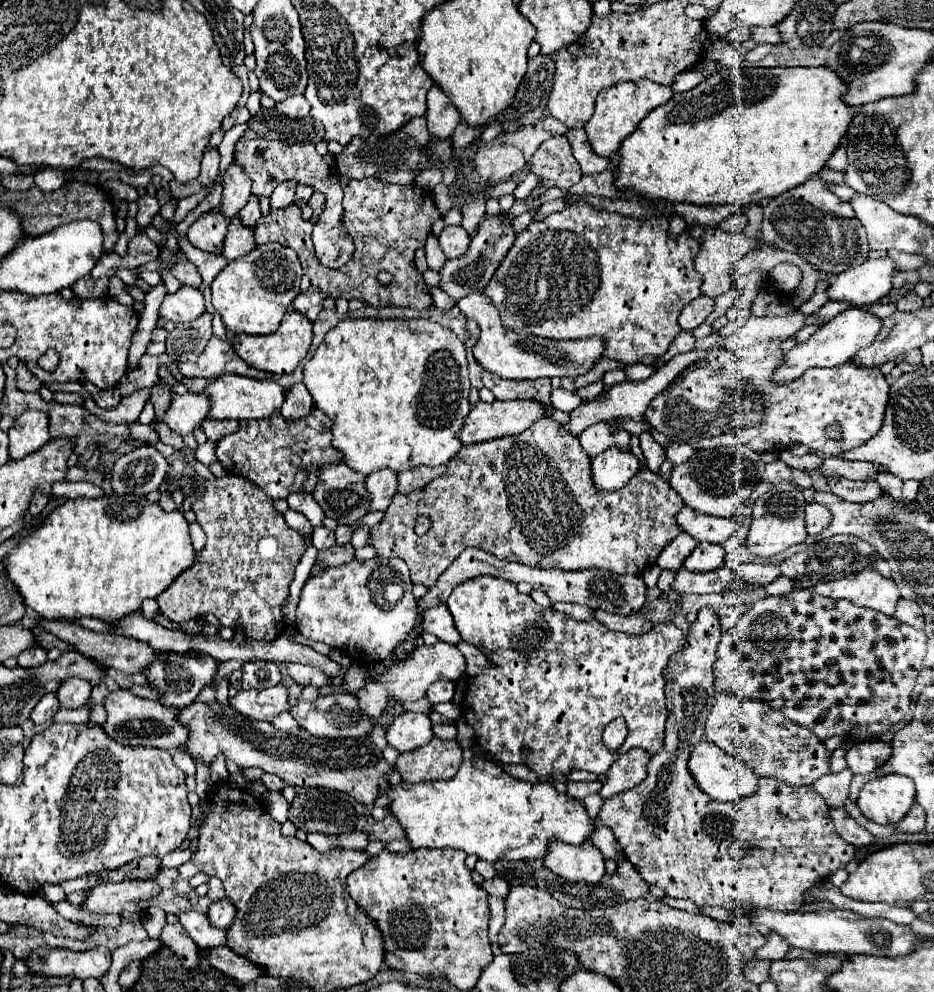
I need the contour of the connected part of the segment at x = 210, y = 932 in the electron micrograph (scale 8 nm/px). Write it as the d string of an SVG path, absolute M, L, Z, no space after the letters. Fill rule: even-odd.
M197 911L179 913L179 923L185 925L185 931L189 931L189 937L201 949L227 945L227 929L213 927L203 913L197 913Z

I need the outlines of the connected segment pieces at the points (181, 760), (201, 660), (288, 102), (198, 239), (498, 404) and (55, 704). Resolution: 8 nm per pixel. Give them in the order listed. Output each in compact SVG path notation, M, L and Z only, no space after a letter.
M183 749L175 751L175 753L173 753L173 759L175 759L175 763L177 763L181 769L185 769L185 775L193 775L193 773L195 773L195 761L187 751L183 751Z
M171 653L165 659L157 659L147 671L147 679L151 683L151 687L157 687L159 691L163 691L163 705L169 707L187 707L189 703L193 703L197 699L197 695L201 693L201 689L205 685L209 685L217 673L217 661L209 655L199 655L199 657L189 657L189 655L179 655L179 653Z
M293 95L293 97L287 97L285 101L275 103L275 109L277 109L279 113L283 113L283 115L301 119L301 117L307 117L307 115L309 115L309 109L311 109L311 107L309 107L309 103L305 101L303 95Z
M207 213L201 215L189 229L187 239L205 253L221 255L223 253L223 239L227 233L227 223L221 213Z
M517 399L517 401L495 401L495 403L483 403L479 401L477 405L473 405L469 417L465 419L465 425L461 427L461 441L463 445L471 445L471 443L481 443L481 441L489 441L489 439L497 439L497 437L505 437L505 435L515 435L515 433L523 433L525 429L529 429L535 421L539 421L541 417L551 417L553 421L565 423L567 415L551 409L547 411L547 407L539 401L529 401L529 399Z
M47 693L39 703L37 707L33 709L31 713L31 721L35 725L45 725L45 723L51 723L53 721L53 715L59 711L59 701L57 701L57 695L55 693Z

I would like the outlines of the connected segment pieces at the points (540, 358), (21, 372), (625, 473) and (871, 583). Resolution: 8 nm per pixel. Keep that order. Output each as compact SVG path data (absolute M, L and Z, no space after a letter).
M471 293L457 301L457 307L467 319L475 319L481 327L481 335L473 347L473 355L477 363L503 379L539 379L539 377L571 377L585 375L595 363L597 357L601 357L601 339L591 337L585 341L553 341L553 339L541 339L533 337L529 333L515 333L503 327L497 309L483 297L481 293Z
M19 363L17 365L17 387L21 391L37 391L39 385L41 383L35 379L31 369L27 369L27 367L23 367L23 363Z
M611 447L591 459L591 481L595 489L617 491L639 471L639 461L633 453Z
M875 569L851 573L839 581L819 583L813 587L813 593L833 599L847 599L853 605L869 607L889 617L895 615L895 605L901 599L895 581L883 577Z

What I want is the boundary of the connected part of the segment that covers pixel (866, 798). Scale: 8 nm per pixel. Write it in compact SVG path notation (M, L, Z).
M883 775L869 781L857 799L861 813L879 823L899 823L915 803L915 785L905 775Z

